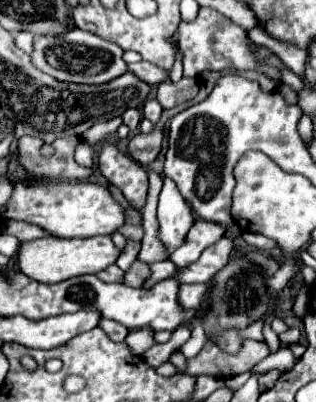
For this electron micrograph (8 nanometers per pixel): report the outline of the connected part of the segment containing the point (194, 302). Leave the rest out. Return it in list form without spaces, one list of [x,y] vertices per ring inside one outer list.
[[[186,283],[180,287],[178,301],[184,309],[198,309],[206,299],[206,293],[208,293],[206,283]]]

